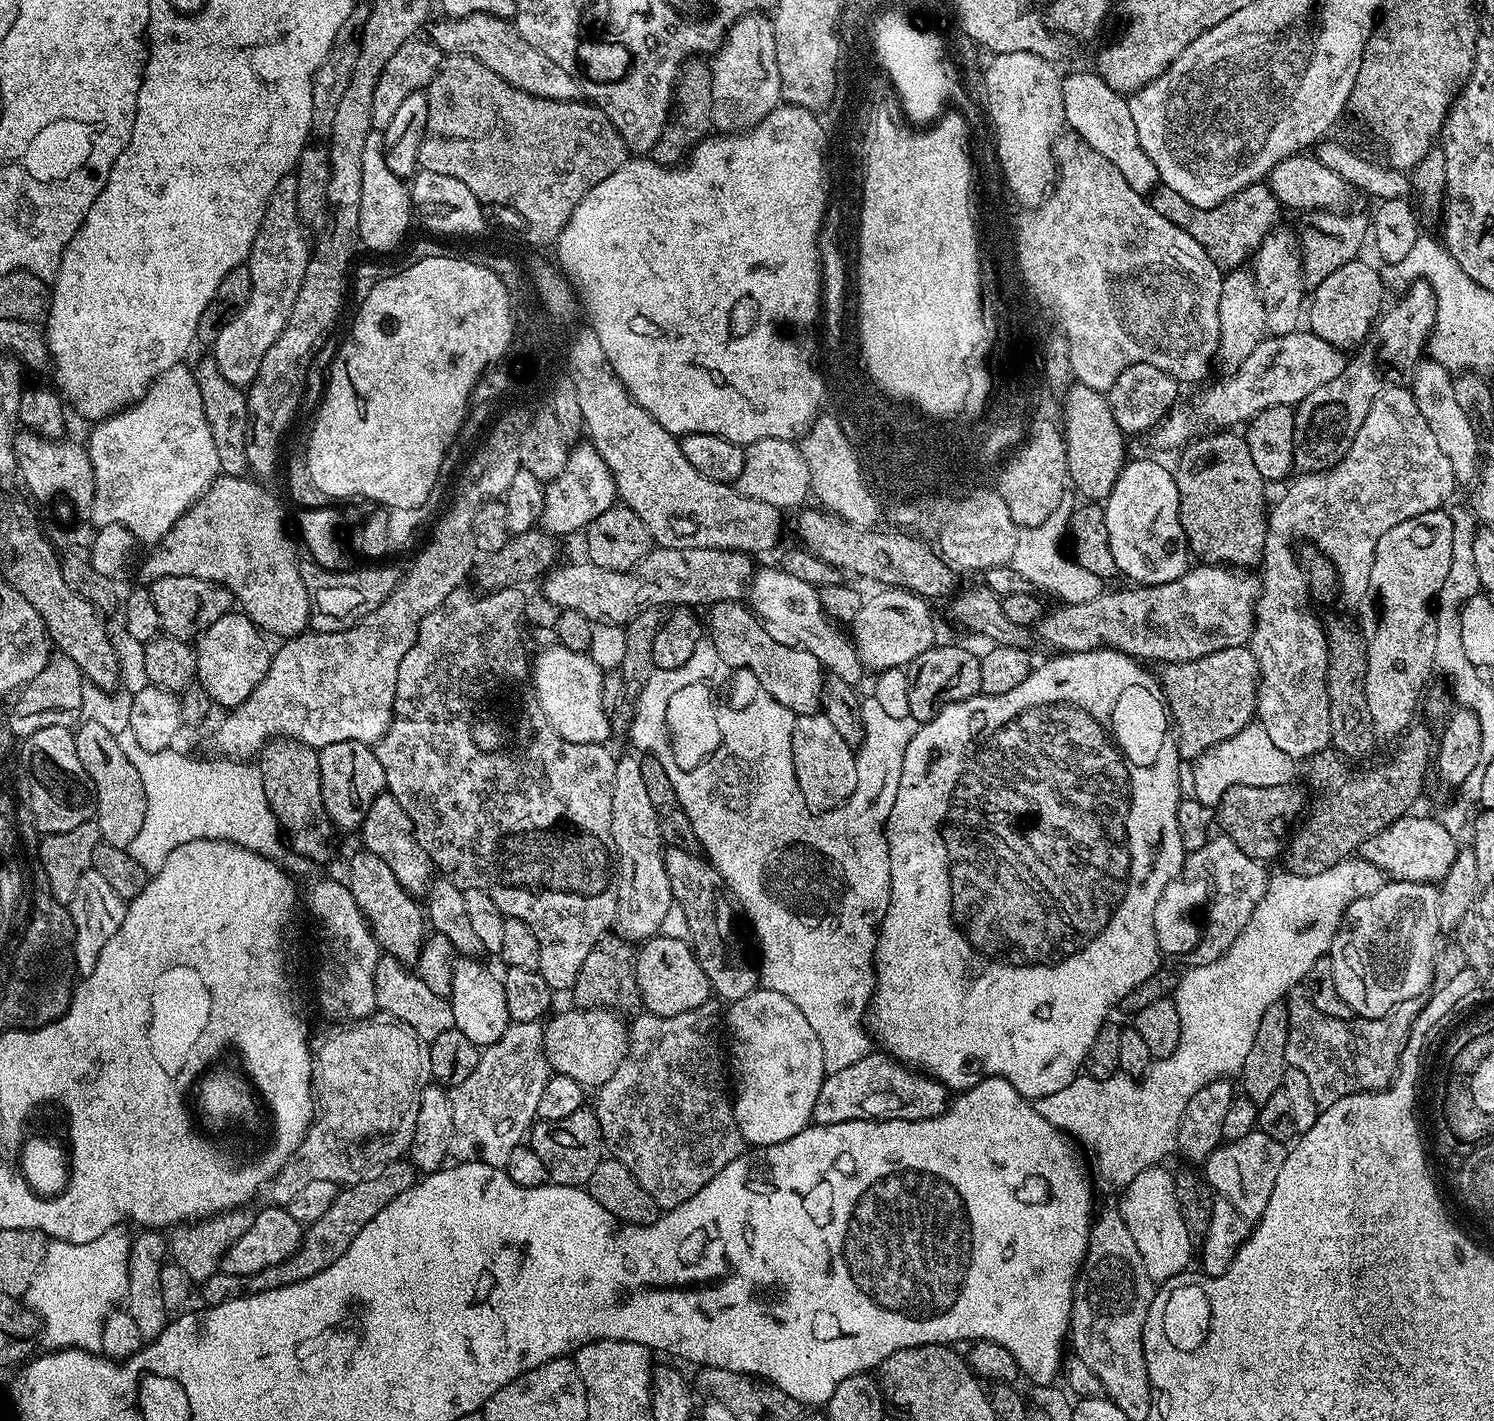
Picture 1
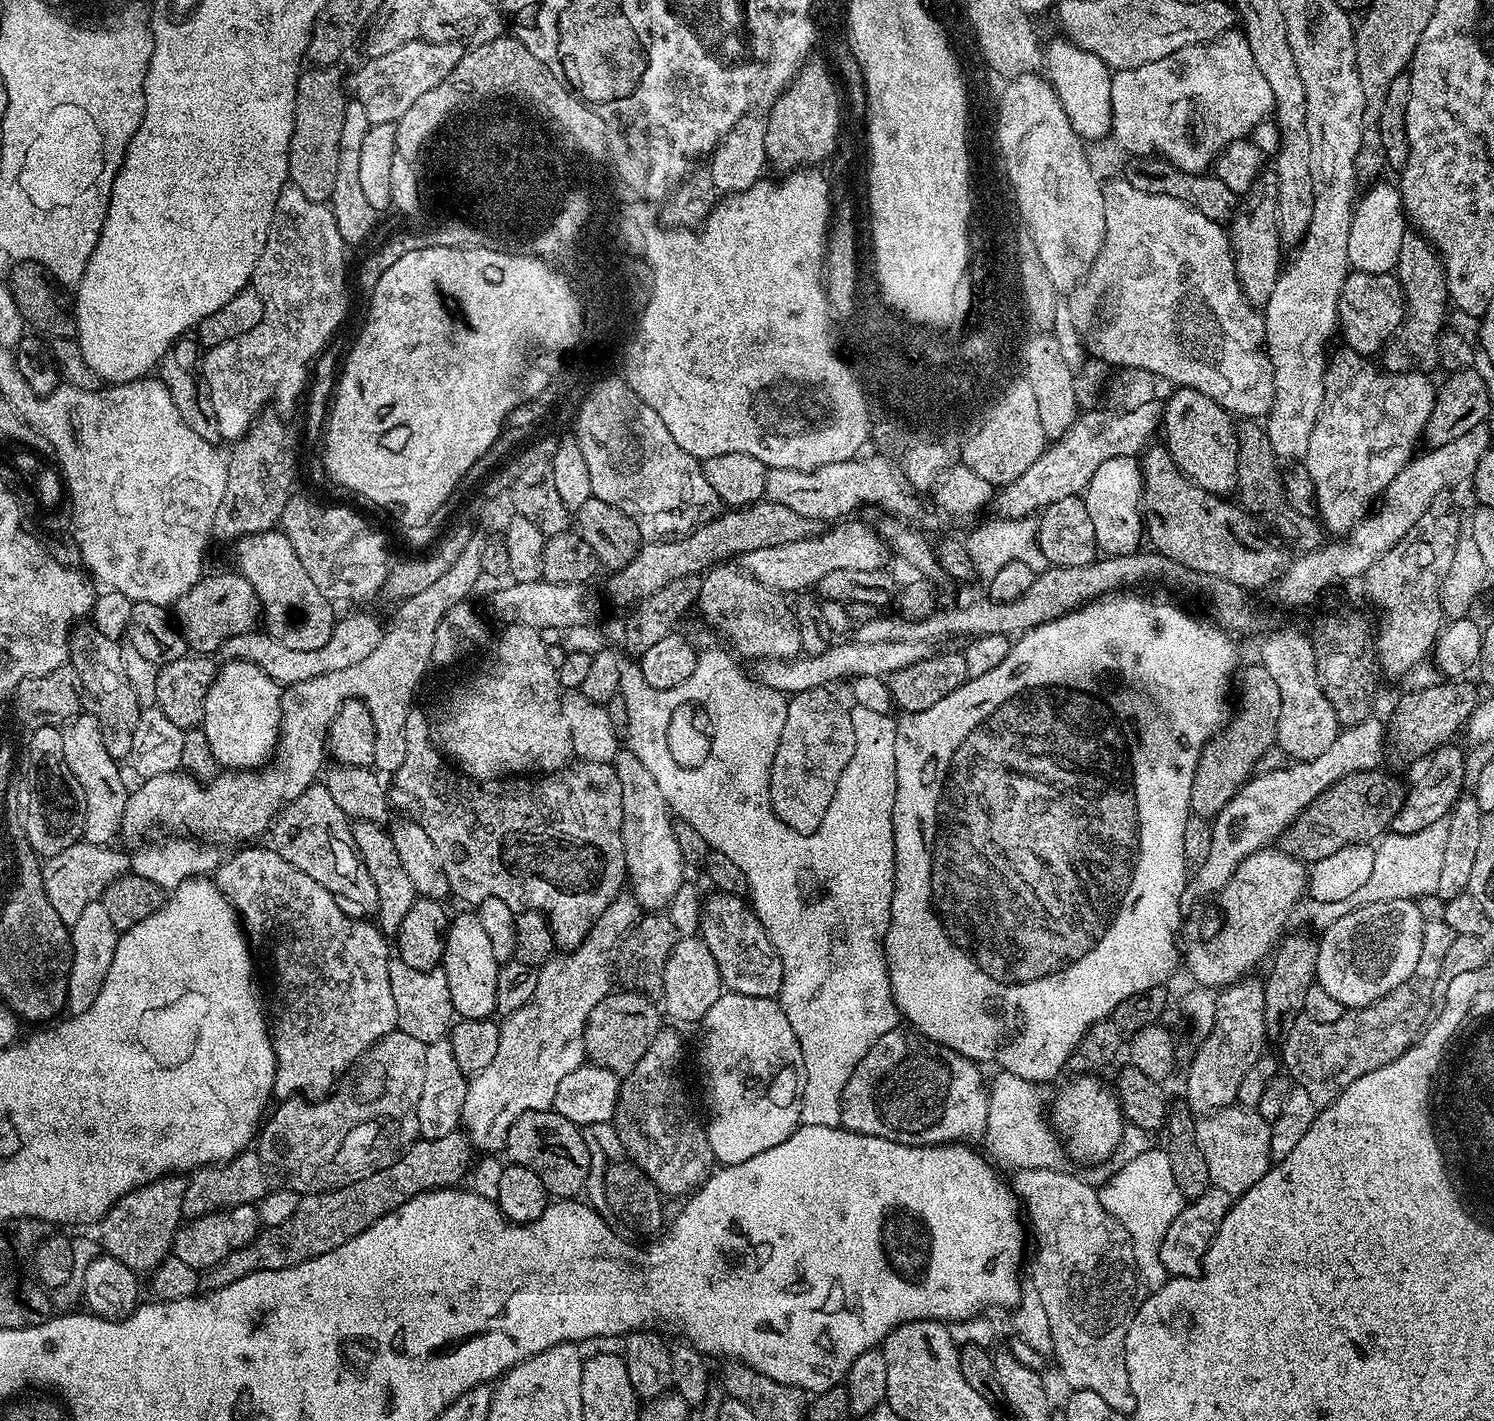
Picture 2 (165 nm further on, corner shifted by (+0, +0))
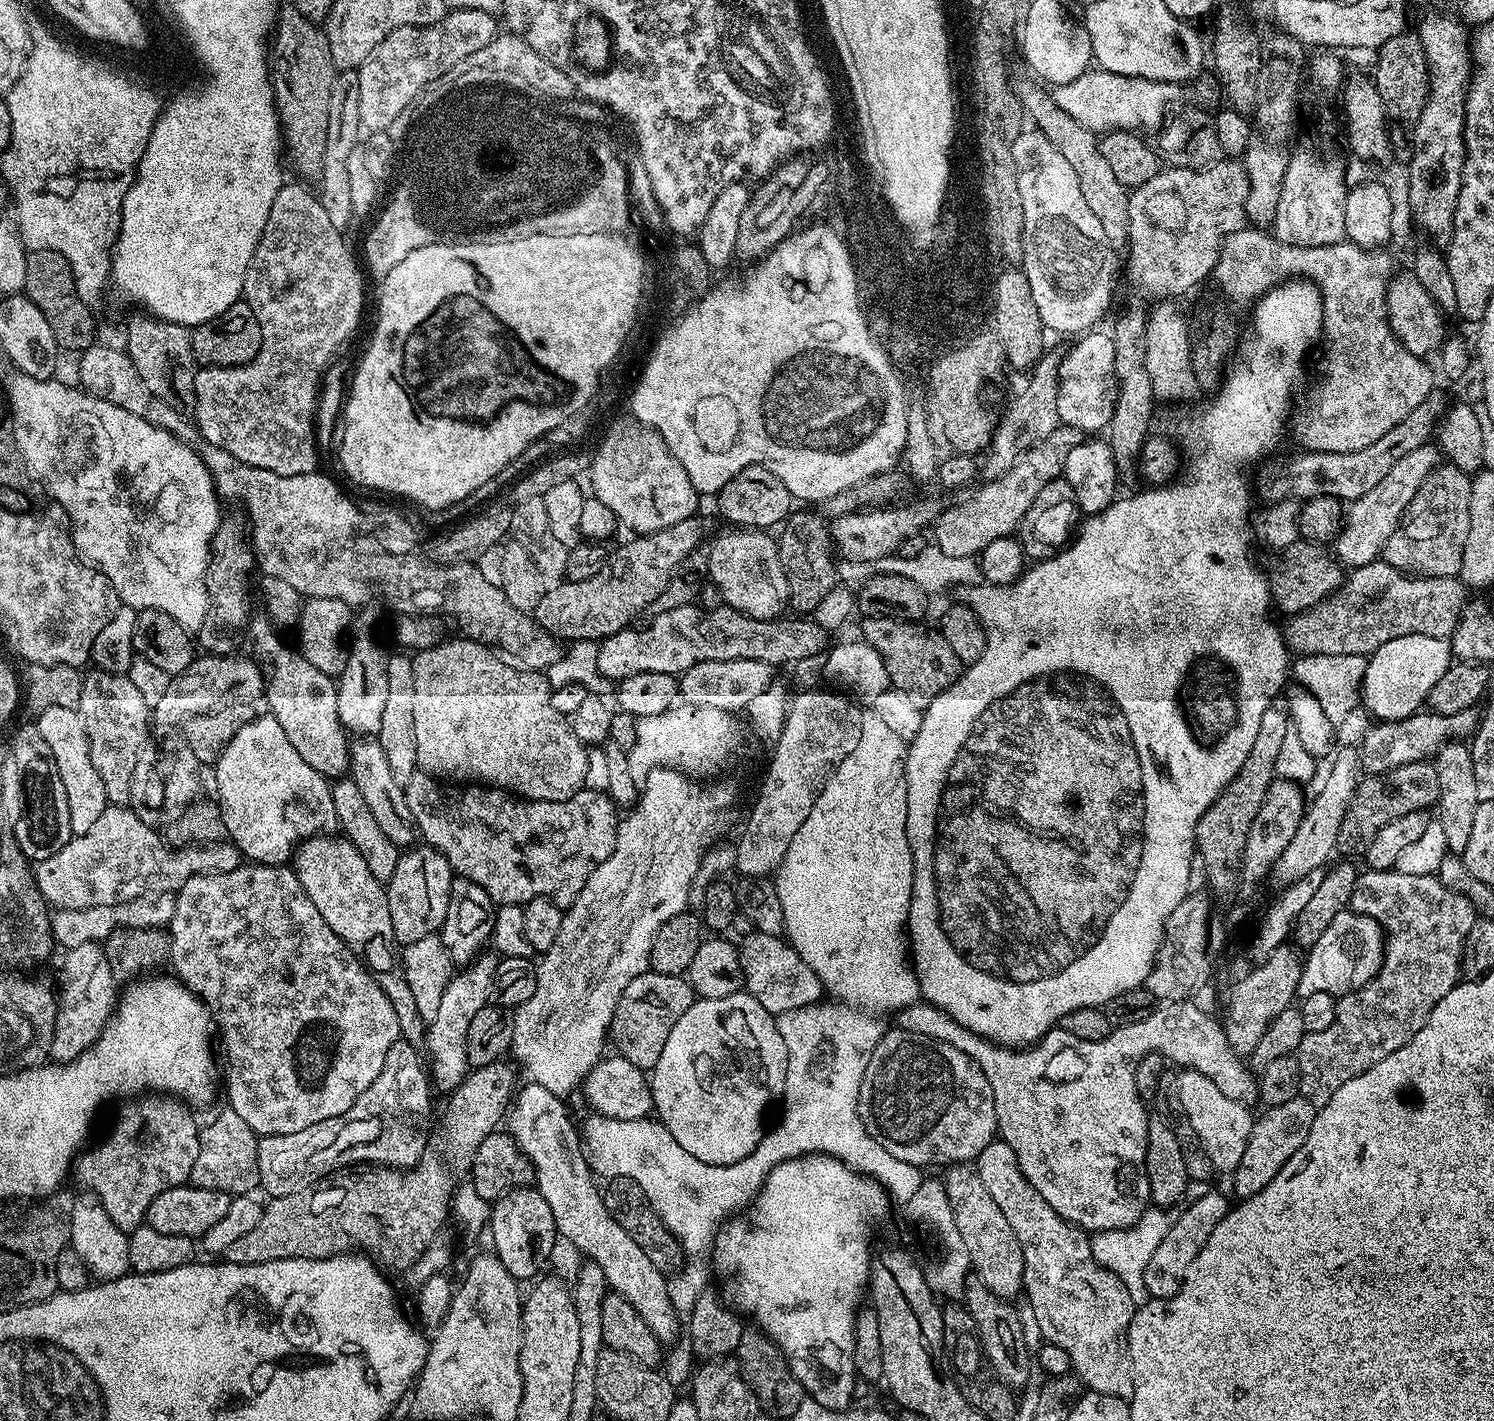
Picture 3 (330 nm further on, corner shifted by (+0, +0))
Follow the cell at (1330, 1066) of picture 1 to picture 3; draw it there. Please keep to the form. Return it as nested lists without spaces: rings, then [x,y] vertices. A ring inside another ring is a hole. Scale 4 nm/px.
[[[1395,870],[1361,871],[1356,877],[1350,908],[1358,914],[1374,918],[1384,929],[1384,961],[1378,974],[1374,974],[1366,986],[1337,999],[1336,1017],[1326,1030],[1304,1033],[1294,1054],[1300,1071],[1300,1095],[1305,1096],[1318,1110],[1330,1102],[1330,1098],[1334,1098],[1334,1094],[1350,1082],[1350,1078],[1358,1078],[1358,1074],[1370,1070],[1370,1066],[1378,1066],[1378,1062],[1394,1054],[1394,1050],[1402,1050],[1402,1046],[1406,1046],[1406,1042],[1410,1042],[1410,1038],[1426,1026],[1426,1018],[1430,1018],[1434,1006],[1450,994],[1453,986],[1461,983],[1460,959],[1464,953],[1466,934],[1470,934],[1470,926],[1474,926],[1478,919],[1468,899],[1442,886],[1439,875],[1402,874]]]

